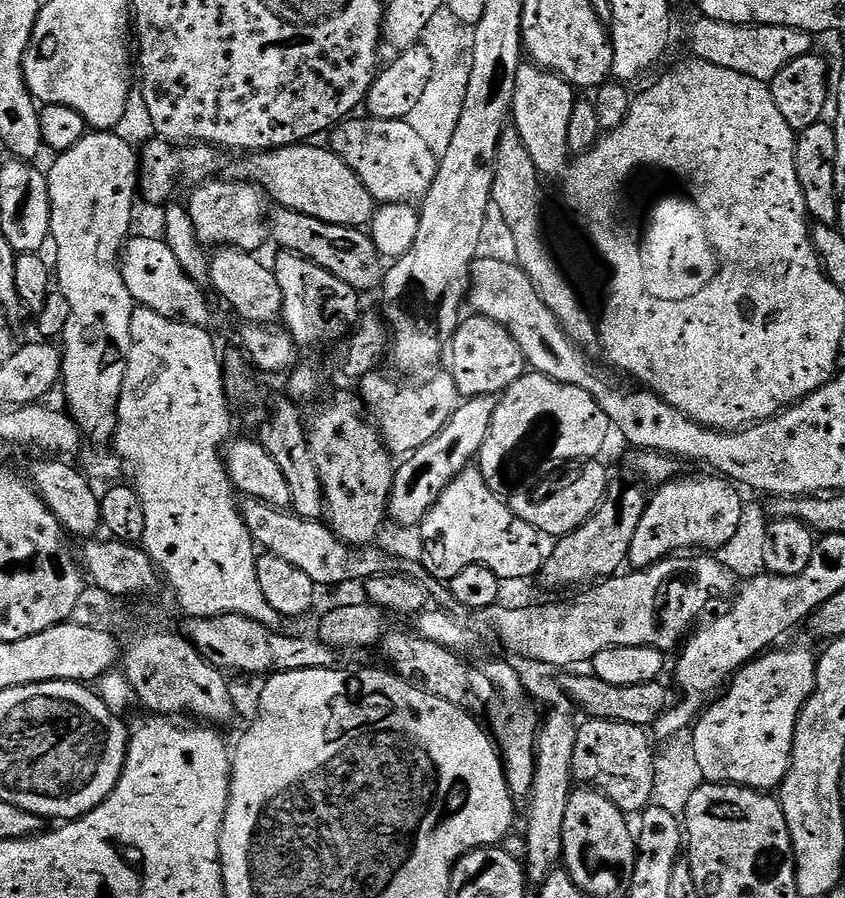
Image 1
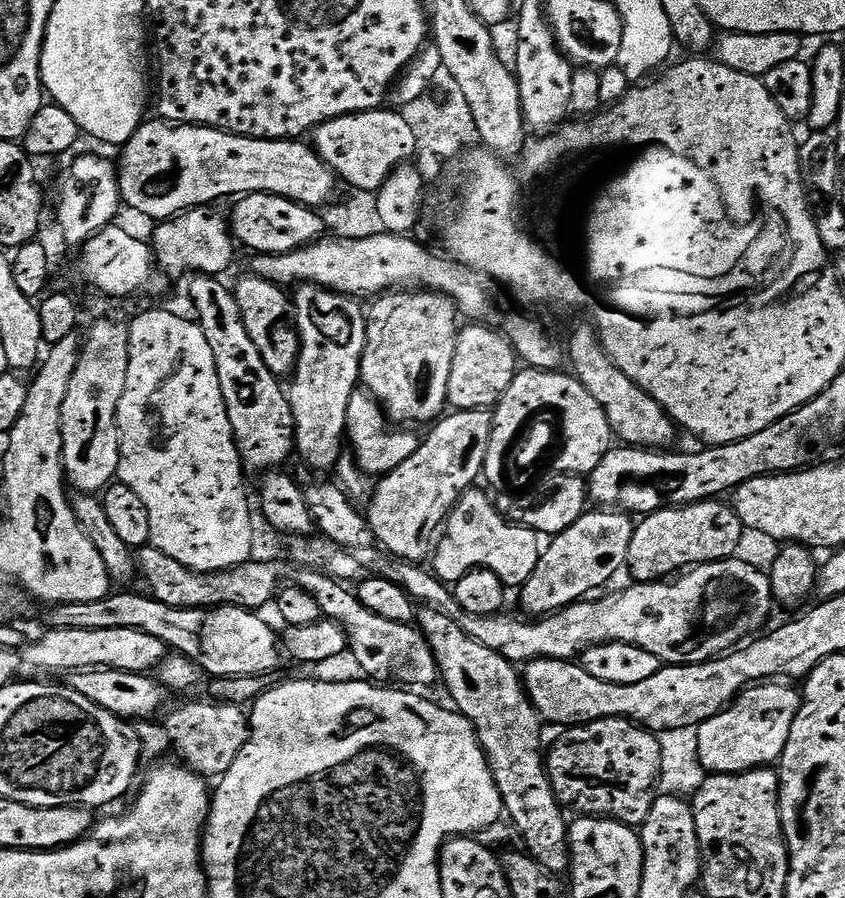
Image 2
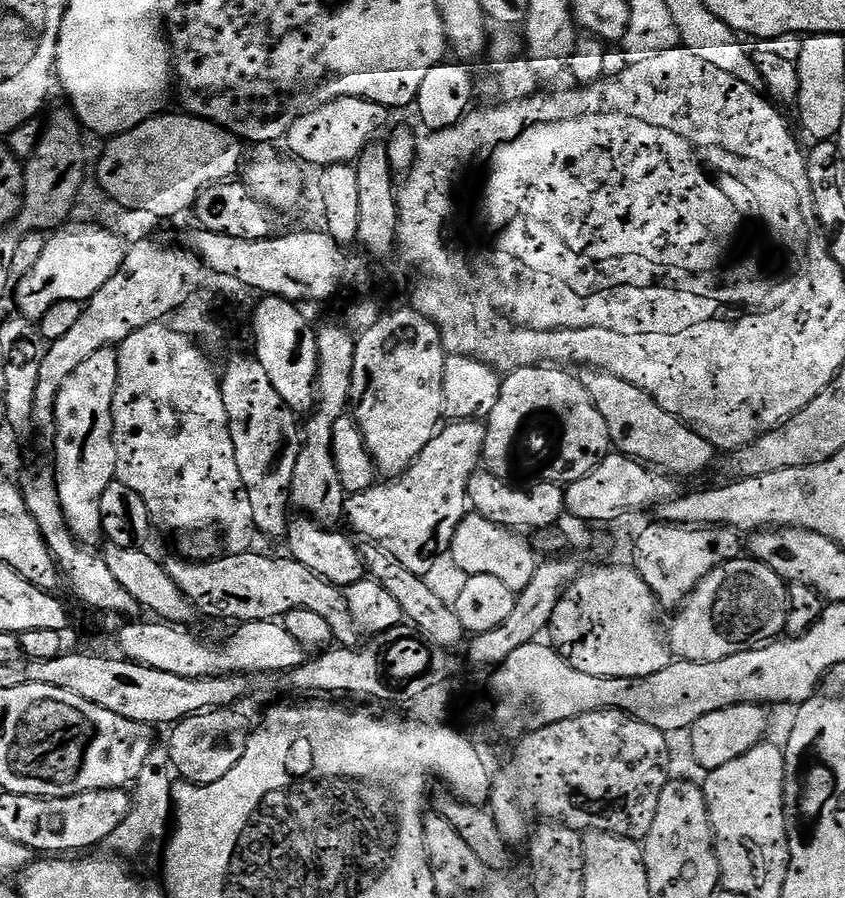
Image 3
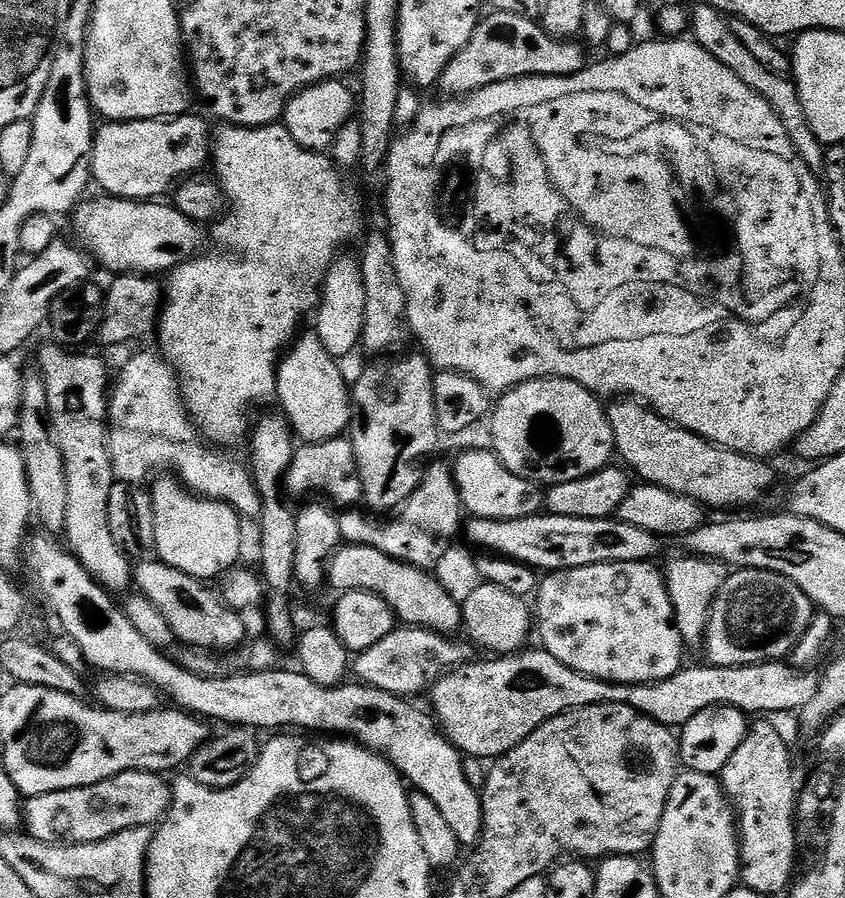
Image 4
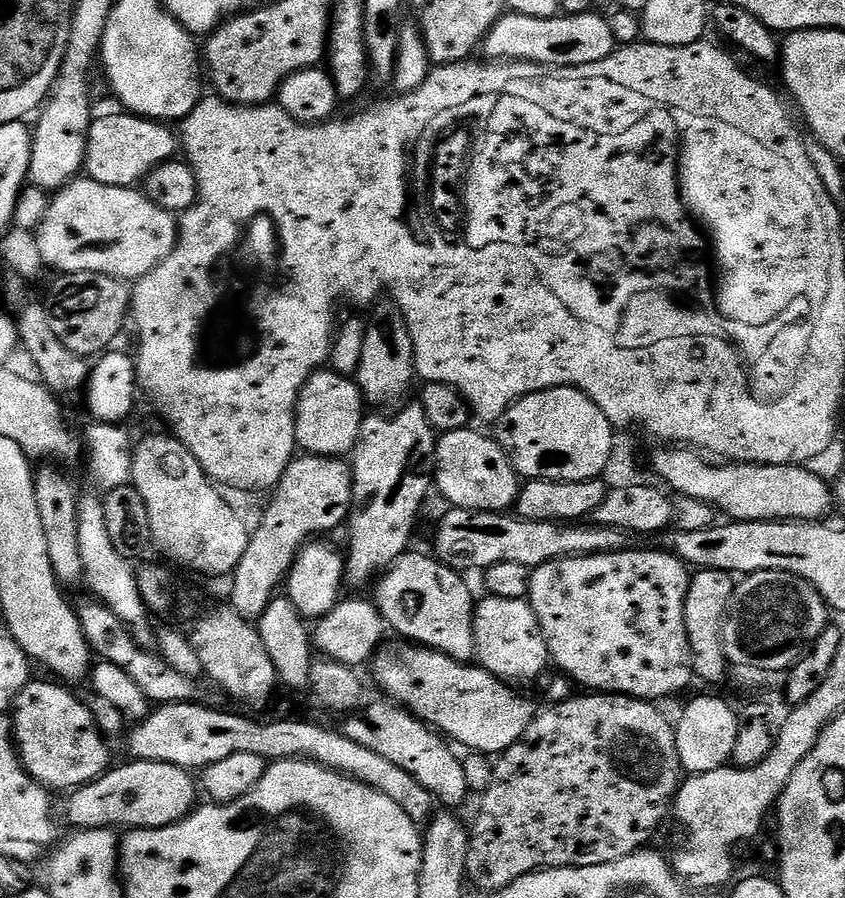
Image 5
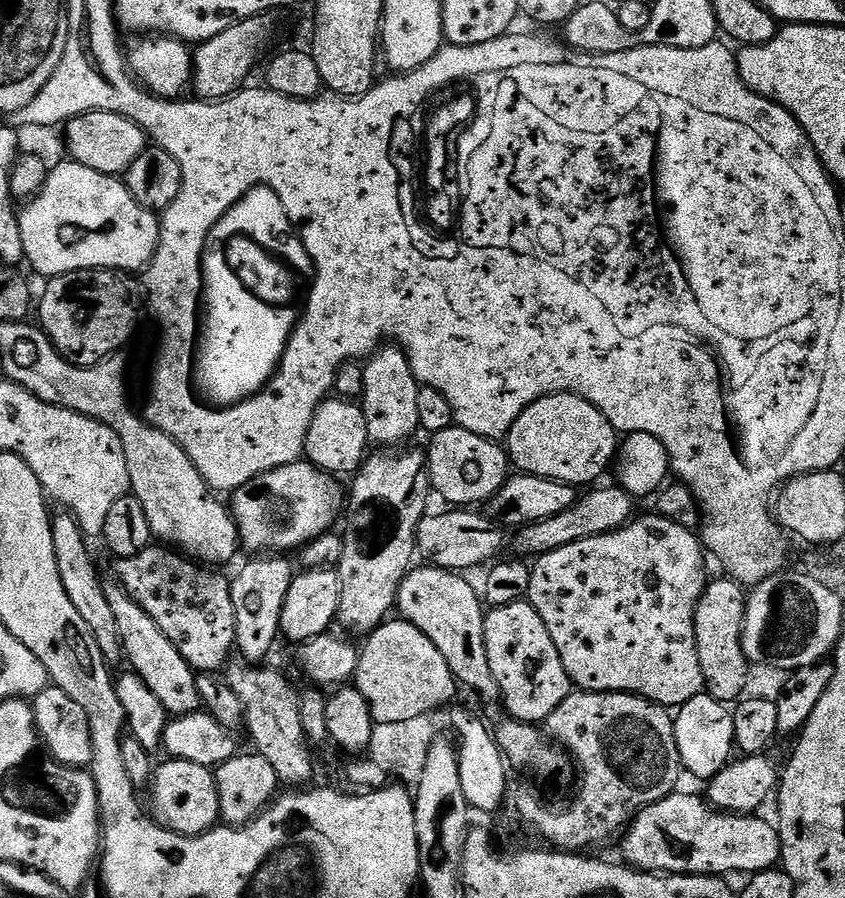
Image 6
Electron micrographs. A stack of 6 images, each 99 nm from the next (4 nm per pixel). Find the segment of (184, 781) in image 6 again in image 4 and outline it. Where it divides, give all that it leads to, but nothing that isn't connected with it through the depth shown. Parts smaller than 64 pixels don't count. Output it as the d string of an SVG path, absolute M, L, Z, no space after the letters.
M123 772L117 776L106 778L97 784L58 790L41 796L30 796L22 804L22 824L27 835L38 838L38 842L51 844L85 844L86 842L102 842L102 838L110 838L122 830L131 828L152 828L159 825L168 815L174 795L170 784L158 772Z

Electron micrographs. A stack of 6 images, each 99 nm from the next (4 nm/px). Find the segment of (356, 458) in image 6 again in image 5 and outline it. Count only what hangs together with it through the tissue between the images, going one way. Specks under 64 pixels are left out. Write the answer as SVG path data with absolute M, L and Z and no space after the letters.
M331 370L315 372L296 403L297 449L309 456L347 457L355 449L365 415L366 401L355 379Z

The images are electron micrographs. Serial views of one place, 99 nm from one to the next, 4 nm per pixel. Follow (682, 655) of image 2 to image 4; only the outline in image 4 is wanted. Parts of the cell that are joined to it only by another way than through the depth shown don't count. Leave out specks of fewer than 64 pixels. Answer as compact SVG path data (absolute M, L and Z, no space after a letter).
M753 568L729 571L722 590L716 596L708 632L704 636L703 651L708 652L707 663L717 668L733 668L783 661L791 653L792 647L800 641L802 634L806 634L806 626L810 626L813 611L814 605L810 597L782 574Z

